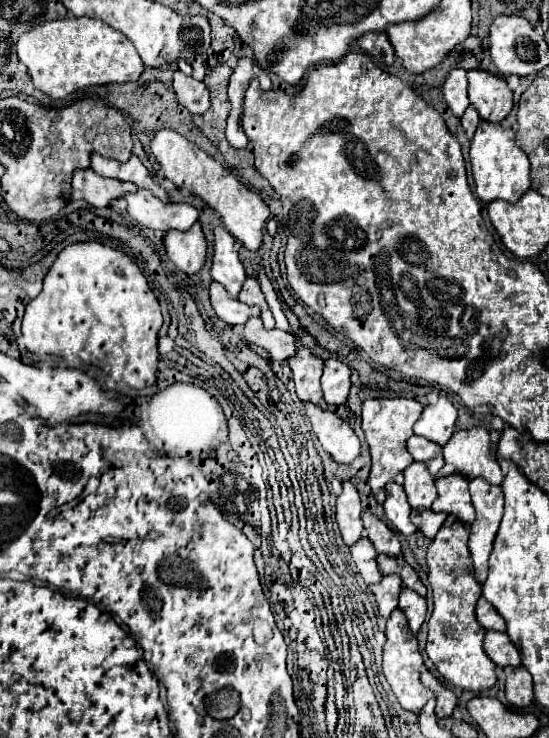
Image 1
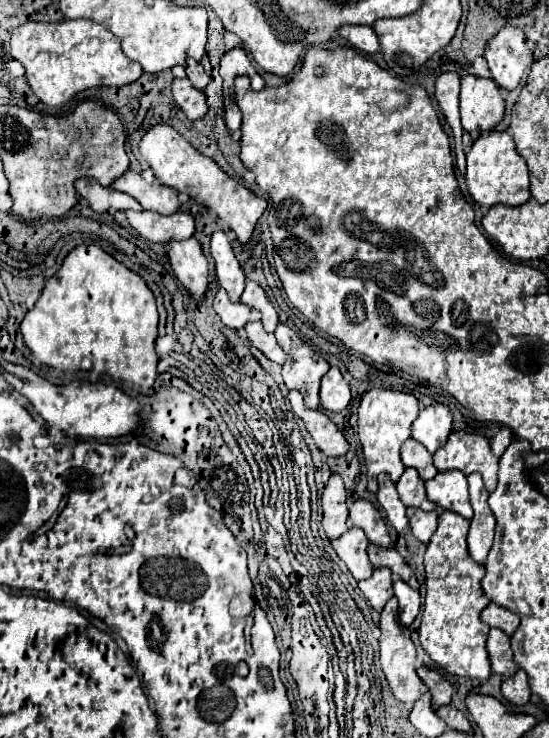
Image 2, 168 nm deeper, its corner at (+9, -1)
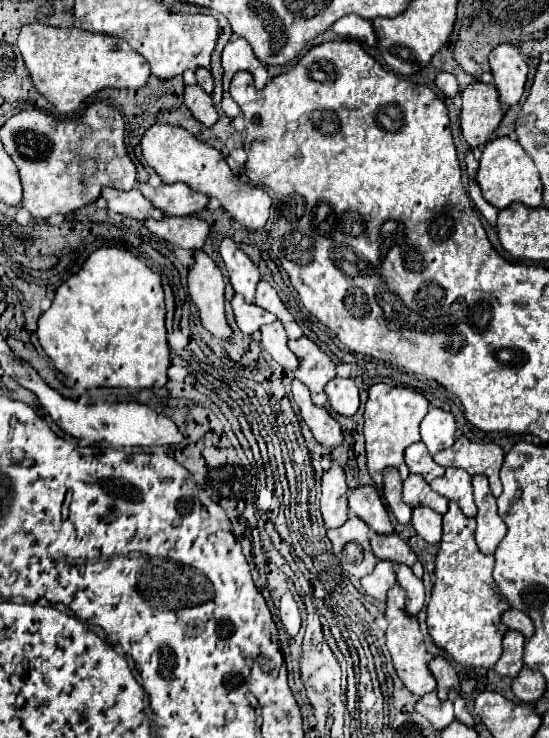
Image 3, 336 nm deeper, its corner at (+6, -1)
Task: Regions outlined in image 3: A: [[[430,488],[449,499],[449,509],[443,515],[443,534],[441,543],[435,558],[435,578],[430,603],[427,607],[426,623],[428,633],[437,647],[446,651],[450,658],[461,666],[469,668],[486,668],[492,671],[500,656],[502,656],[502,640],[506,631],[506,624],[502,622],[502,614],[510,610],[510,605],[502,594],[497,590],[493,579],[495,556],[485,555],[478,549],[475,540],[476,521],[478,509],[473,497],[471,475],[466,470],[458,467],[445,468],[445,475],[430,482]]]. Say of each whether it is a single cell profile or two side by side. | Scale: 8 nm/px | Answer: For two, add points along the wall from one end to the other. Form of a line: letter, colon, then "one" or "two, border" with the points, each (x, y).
A: two, border (449, 502), (453, 500), (467, 516), (474, 518)

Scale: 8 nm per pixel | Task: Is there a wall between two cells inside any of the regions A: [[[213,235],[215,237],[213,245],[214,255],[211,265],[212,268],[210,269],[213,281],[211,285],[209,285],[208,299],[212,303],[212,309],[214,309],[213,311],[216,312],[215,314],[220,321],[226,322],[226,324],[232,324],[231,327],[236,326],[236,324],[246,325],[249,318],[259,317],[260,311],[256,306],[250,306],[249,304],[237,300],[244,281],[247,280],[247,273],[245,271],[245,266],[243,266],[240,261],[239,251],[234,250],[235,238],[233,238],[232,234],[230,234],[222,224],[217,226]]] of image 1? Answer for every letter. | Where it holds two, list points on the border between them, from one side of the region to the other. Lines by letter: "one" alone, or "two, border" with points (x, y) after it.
A: two, border (213, 281), (217, 281), (236, 299)

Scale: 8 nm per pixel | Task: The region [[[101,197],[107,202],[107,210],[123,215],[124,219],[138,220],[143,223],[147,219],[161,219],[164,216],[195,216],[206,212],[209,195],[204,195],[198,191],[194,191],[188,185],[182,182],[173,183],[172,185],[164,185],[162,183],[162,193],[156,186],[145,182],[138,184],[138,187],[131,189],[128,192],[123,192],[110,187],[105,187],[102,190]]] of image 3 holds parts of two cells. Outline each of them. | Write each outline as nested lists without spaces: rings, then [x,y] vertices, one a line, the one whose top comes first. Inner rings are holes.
[[[145,182],[138,184],[140,192],[154,207],[164,211],[165,216],[195,216],[206,212],[209,195],[194,191],[182,182],[164,185],[162,193],[156,186]]]
[[[105,187],[101,197],[108,202],[107,210],[123,215],[125,220],[138,220],[143,223],[147,219],[161,219],[165,216],[164,211],[154,207],[152,202],[142,195],[139,187],[128,192]]]

